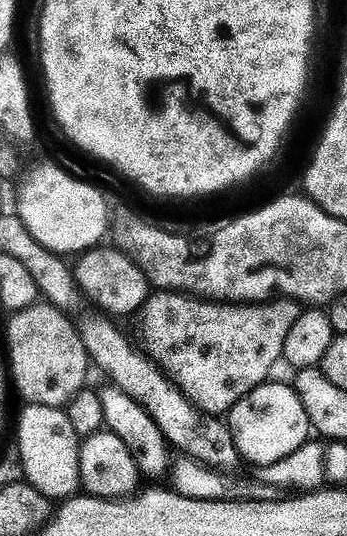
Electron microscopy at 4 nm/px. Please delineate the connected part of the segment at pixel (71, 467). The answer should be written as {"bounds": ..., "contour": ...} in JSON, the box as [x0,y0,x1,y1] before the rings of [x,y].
{"bounds":[18,407,82,501],"contour":[[[59,407],[23,408],[20,415],[20,436],[18,442],[24,477],[27,482],[42,492],[50,500],[64,501],[75,496],[80,486],[80,444],[82,436],[74,433],[74,425],[70,425],[67,410]]]}

